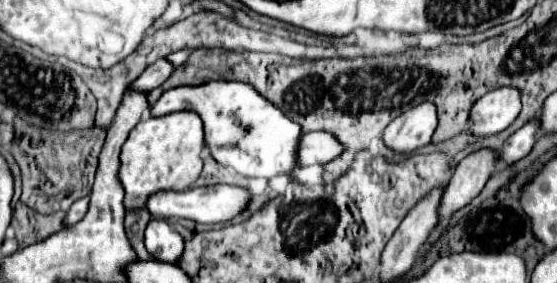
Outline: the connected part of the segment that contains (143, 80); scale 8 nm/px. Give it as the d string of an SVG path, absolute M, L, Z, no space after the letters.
M160 58L156 64L152 64L144 74L140 74L138 78L136 78L136 82L132 82L130 86L128 86L128 90L146 90L146 92L150 92L150 90L154 90L154 88L158 88L170 74L172 74L172 70L174 70L174 66L170 64L170 62L166 62L164 58Z

